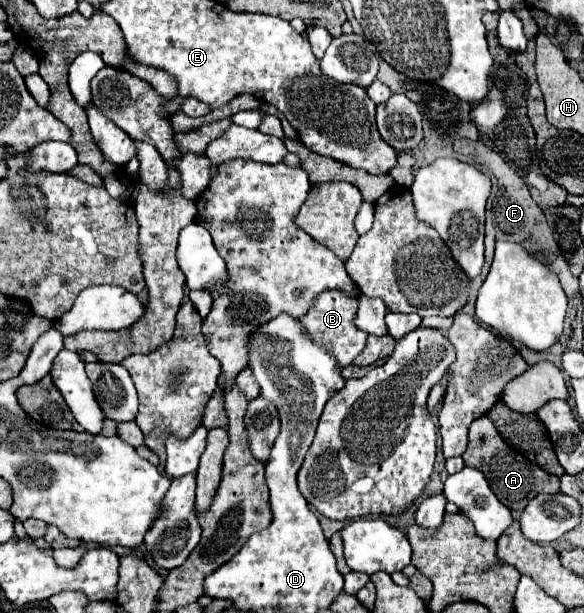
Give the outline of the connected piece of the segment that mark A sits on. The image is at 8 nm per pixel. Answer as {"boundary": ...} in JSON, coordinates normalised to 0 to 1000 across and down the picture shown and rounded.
{"boundary":[[[824,679],[807,692],[807,698],[803,698],[803,728],[793,737],[793,750],[796,750],[796,760],[810,760],[810,763],[820,763],[827,770],[827,777],[834,780],[848,809],[872,832],[899,829],[899,819],[906,819],[913,809],[920,809],[926,803],[937,803],[937,806],[957,803],[957,783],[950,786],[947,773],[937,773],[933,767],[926,767],[920,757],[906,754],[896,741],[878,737],[861,721],[861,715],[854,711],[854,705],[851,705],[848,692],[837,685],[837,679]]]}

